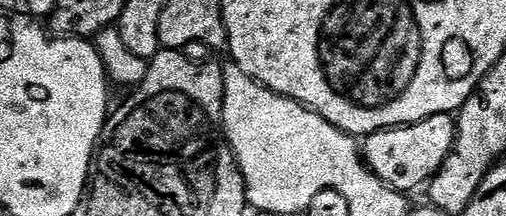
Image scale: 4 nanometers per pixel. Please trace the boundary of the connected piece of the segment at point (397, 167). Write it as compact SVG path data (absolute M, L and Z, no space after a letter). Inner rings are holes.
M451 113L430 115L413 125L397 125L395 129L380 129L369 133L362 141L364 164L372 174L391 189L409 191L427 186L450 155L456 138L456 123Z

